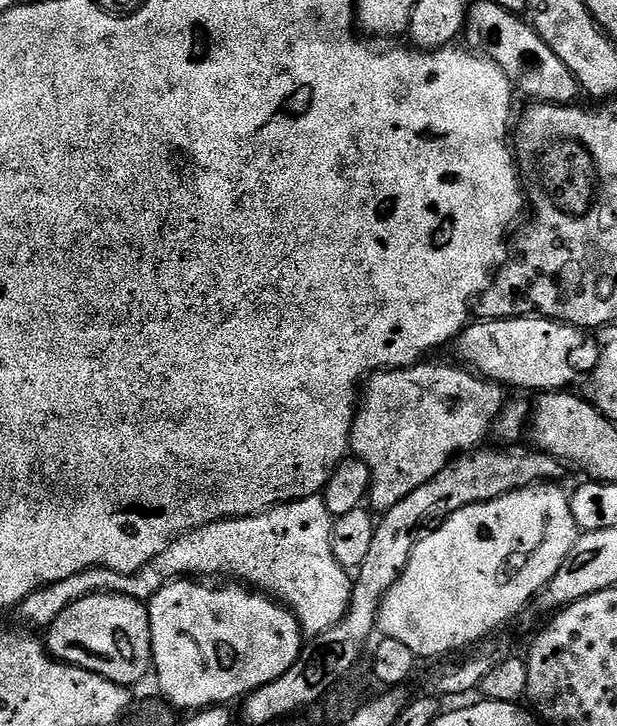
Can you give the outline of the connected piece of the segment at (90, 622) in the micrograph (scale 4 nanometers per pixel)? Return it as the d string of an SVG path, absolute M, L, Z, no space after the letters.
M120 593L88 595L72 603L46 632L46 650L60 663L90 670L130 688L151 669L152 635L147 605Z

